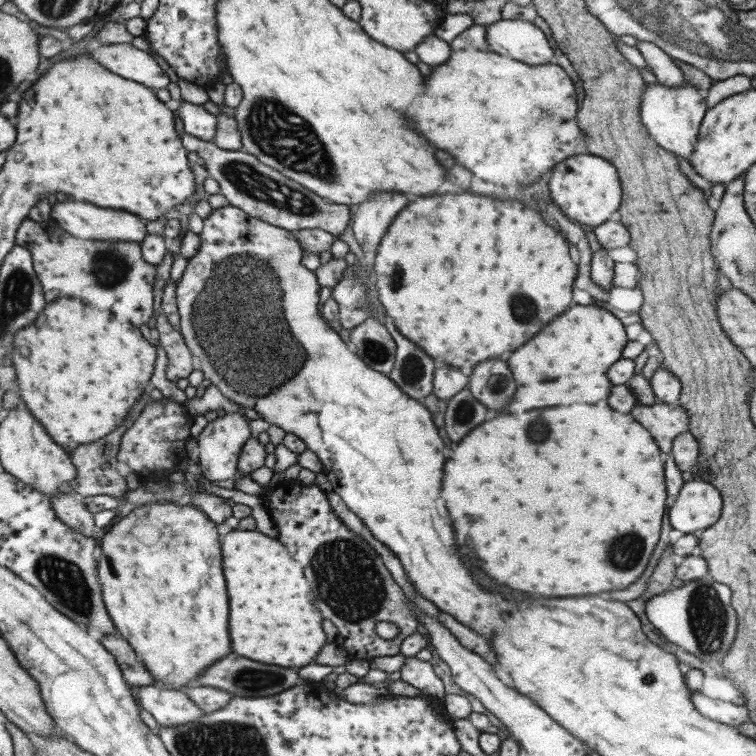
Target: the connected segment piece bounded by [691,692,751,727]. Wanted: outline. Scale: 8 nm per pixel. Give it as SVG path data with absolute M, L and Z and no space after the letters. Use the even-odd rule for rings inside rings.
M692 692L691 698L696 710L709 720L720 724L732 725L733 727L751 720L749 718L749 709L746 705L741 709L740 705L713 700L708 698L708 696L704 696L704 694L694 692Z

